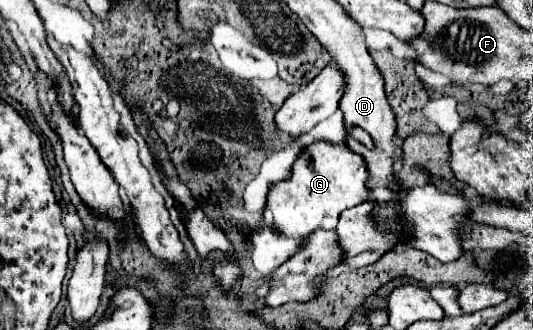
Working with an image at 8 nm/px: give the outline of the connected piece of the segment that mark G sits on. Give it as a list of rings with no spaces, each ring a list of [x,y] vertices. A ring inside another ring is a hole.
[[[318,141],[310,145],[292,165],[292,177],[272,185],[266,201],[266,209],[272,211],[272,229],[286,237],[306,237],[316,229],[334,231],[342,211],[356,207],[368,199],[364,191],[364,179],[368,175],[364,159],[352,155],[346,143],[326,143]],[[302,155],[310,155],[312,161],[306,163]]]

